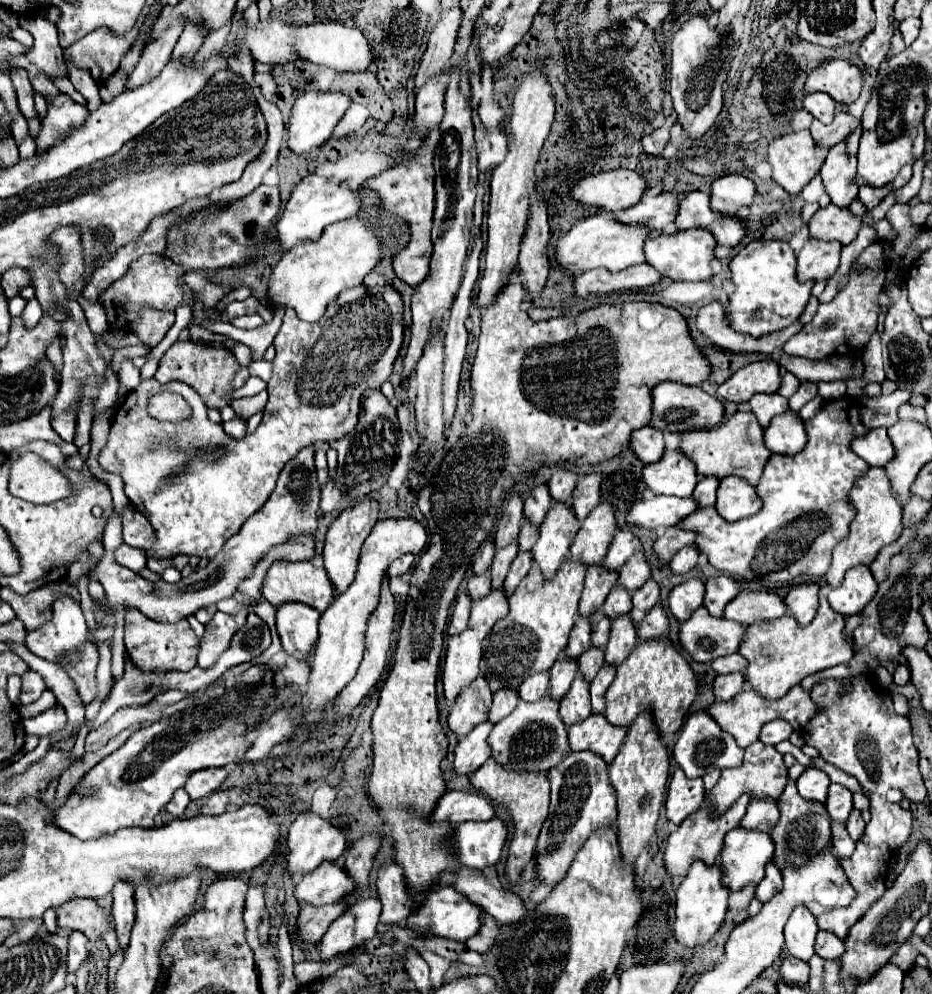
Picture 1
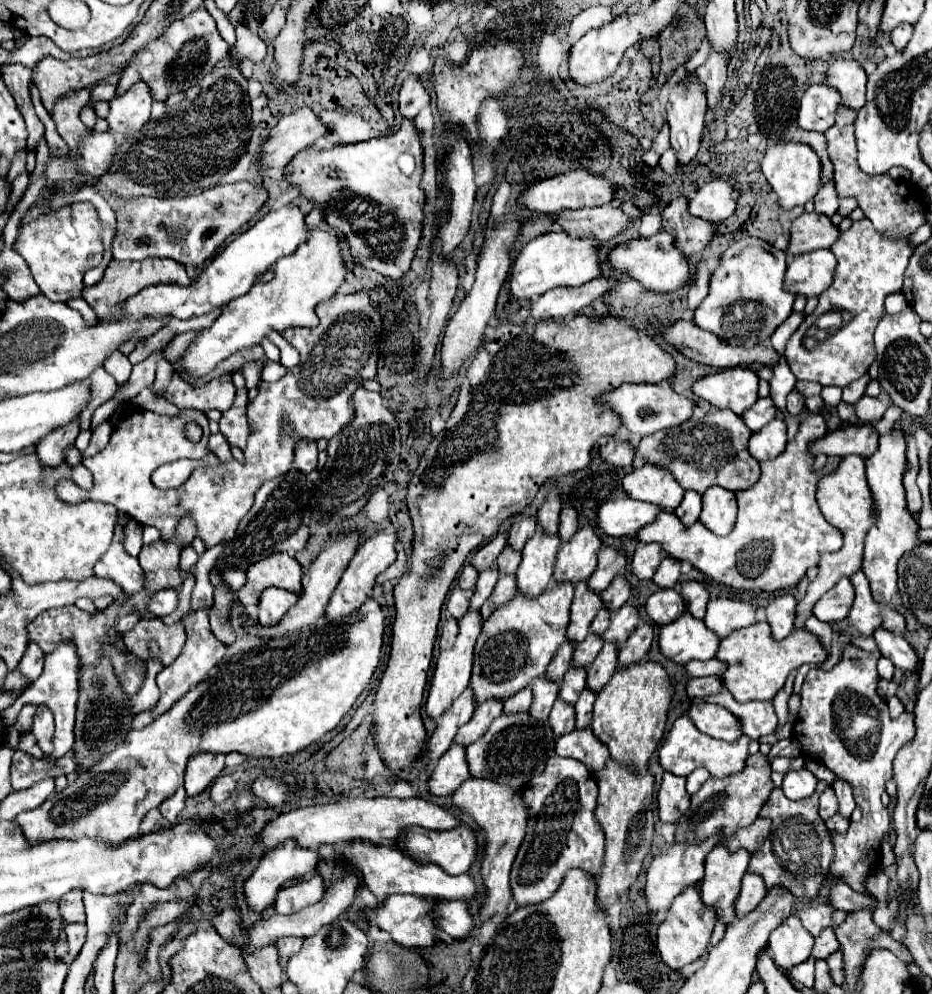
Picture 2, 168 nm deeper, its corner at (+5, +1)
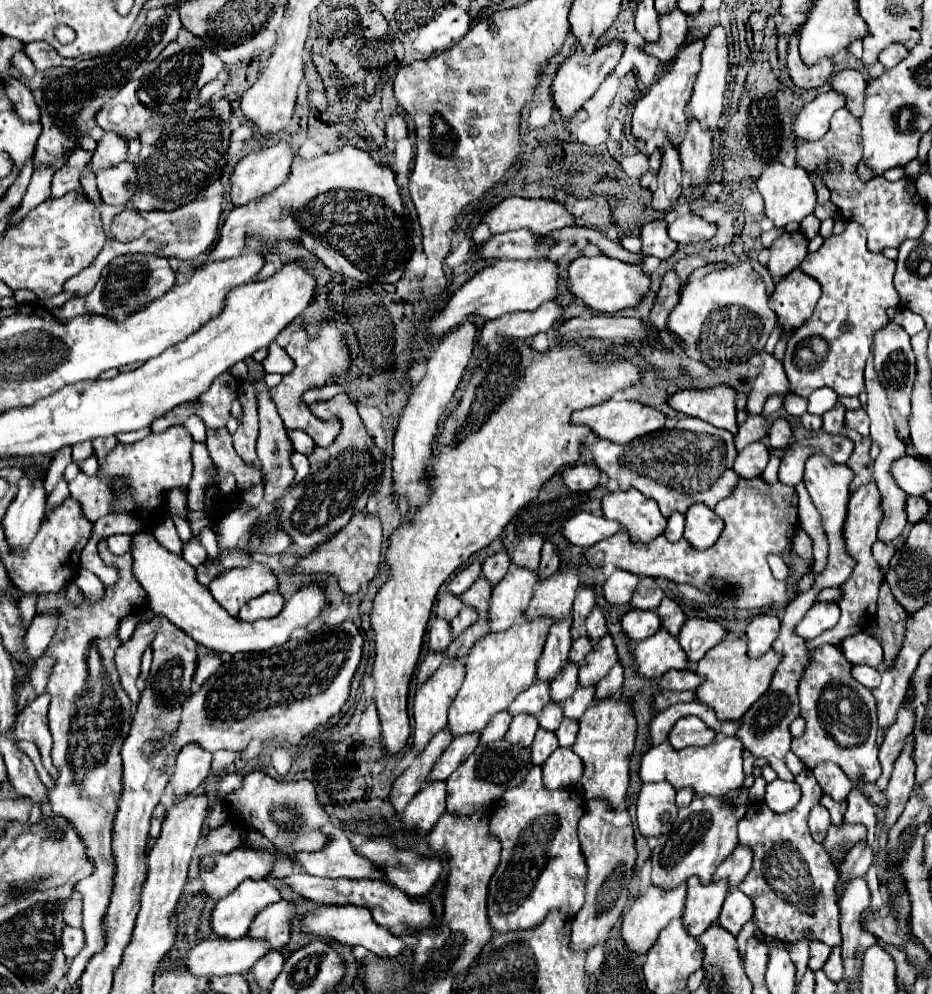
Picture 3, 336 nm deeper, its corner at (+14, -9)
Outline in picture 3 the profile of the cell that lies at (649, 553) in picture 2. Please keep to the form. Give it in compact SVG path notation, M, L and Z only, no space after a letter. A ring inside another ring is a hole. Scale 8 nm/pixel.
M615 569L613 575L607 577L607 581L603 585L603 597L611 605L627 605L637 583L639 583L637 575L629 573L629 571Z

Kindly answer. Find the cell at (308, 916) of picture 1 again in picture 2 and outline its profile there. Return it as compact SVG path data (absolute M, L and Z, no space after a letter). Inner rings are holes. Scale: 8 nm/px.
M282 937L282 939L278 939L278 941L276 941L278 953L280 953L282 957L292 957L292 955L296 955L296 953L300 951L302 941L304 941L302 937Z

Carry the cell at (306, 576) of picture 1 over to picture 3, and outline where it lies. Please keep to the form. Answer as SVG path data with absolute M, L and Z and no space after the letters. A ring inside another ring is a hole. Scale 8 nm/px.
M251 563L249 567L235 567L219 573L207 589L213 599L229 613L237 615L241 605L279 587L273 571L263 563Z

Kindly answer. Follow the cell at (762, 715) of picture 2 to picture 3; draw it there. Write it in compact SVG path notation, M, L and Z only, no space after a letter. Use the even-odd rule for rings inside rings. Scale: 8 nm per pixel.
M691 701L691 703L677 703L677 705L671 705L667 707L665 711L659 711L651 723L649 723L649 731L651 731L651 741L653 745L659 745L667 739L673 723L677 719L681 719L683 715L695 715L699 719L703 719L715 733L723 733L723 735L735 735L737 733L737 723L721 723L717 721L713 709L697 703L697 701Z

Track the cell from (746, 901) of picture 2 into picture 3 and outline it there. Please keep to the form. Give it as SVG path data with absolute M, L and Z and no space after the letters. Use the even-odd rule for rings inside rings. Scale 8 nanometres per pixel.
M739 889L729 891L729 895L725 897L721 915L719 915L719 925L723 929L727 929L729 933L737 935L741 931L741 927L747 921L751 921L751 917L753 917L753 903L751 903L751 899L745 893L741 893Z

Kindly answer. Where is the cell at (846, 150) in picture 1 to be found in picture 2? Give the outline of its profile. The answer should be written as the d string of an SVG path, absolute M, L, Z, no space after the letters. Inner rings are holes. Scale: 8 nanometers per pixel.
M834 181L822 183L814 197L814 203L816 203L816 213L824 213L832 217L838 211L838 203L840 203L840 197L836 193L836 183Z

